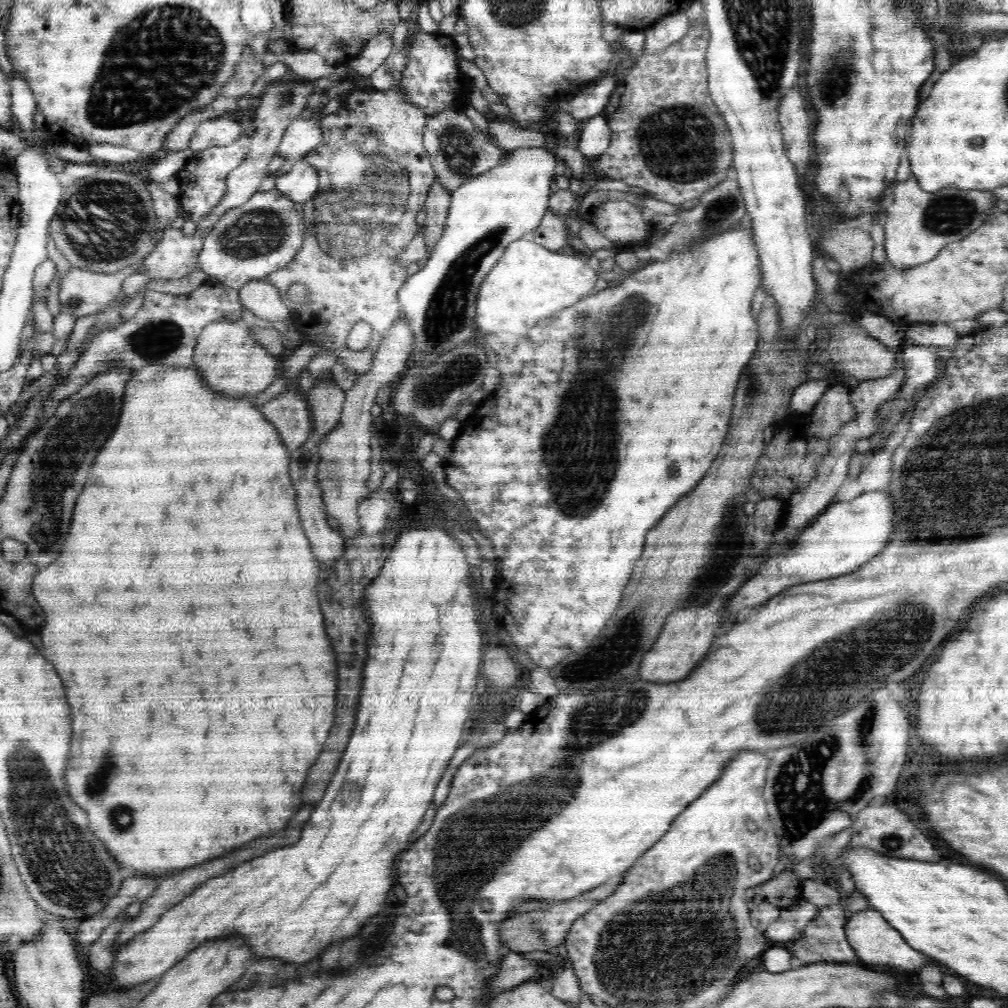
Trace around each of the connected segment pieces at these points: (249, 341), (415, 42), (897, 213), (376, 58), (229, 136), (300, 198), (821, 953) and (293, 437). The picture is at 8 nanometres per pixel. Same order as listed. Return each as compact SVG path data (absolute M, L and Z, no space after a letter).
M218 320L207 324L198 335L193 364L212 390L241 398L264 391L279 376L279 361L251 336L253 330L240 320Z
M414 29L406 43L408 64L396 87L399 87L399 92L402 92L408 103L422 109L427 116L436 116L451 107L463 111L463 104L468 102L468 96L474 89L472 80L462 74L456 64L458 56L453 37L438 31L428 34Z
M912 176L896 183L893 192L894 200L885 210L883 228L887 260L897 270L906 270L936 258L947 244L958 242L980 228L989 210L996 207L996 198L989 191L946 188L924 192Z
M380 32L362 48L362 51L348 61L348 66L362 76L373 74L392 53L392 34Z
M234 118L202 121L190 139L189 149L196 153L213 146L226 146L242 136L242 125Z
M303 158L293 162L292 170L279 174L275 189L286 198L301 204L316 196L319 191L319 174Z
M829 905L820 906L818 914L808 922L803 932L795 938L789 946L793 956L796 956L804 965L812 964L812 962L856 962L856 953L850 947L848 939L846 939L846 922L849 912L845 905Z
M281 392L258 406L261 415L273 424L288 452L296 450L312 435L312 420L307 399L298 394Z

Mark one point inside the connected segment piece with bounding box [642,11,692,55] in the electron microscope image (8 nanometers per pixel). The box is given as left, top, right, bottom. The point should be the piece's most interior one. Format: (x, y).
(668, 30)

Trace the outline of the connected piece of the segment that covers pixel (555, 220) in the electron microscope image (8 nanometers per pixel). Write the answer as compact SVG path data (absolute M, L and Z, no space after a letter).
M548 208L544 212L540 224L532 232L533 240L550 252L560 252L562 248L570 243L570 238L566 234L566 227L564 227L565 219L565 216L556 216Z

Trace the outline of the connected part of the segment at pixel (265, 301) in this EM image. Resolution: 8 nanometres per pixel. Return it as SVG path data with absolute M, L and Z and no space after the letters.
M248 280L239 288L239 299L244 308L262 320L270 323L288 320L290 309L281 299L279 290L263 280Z

